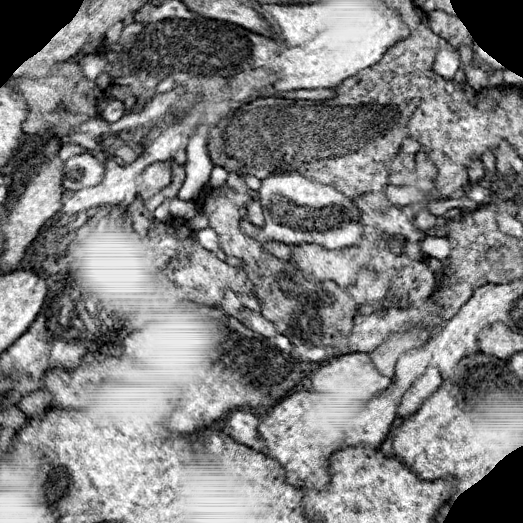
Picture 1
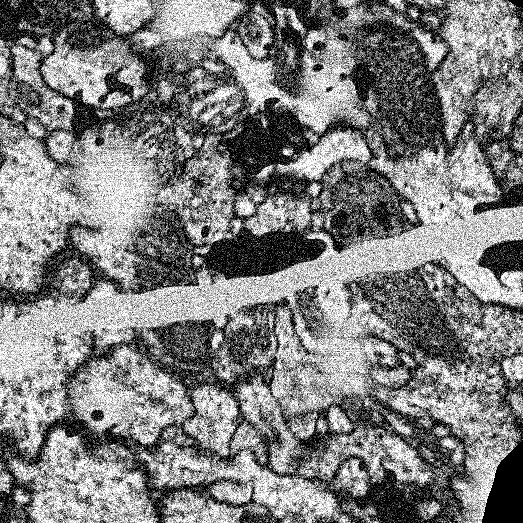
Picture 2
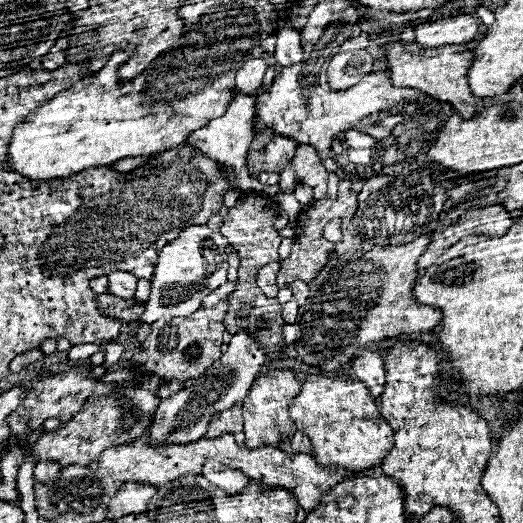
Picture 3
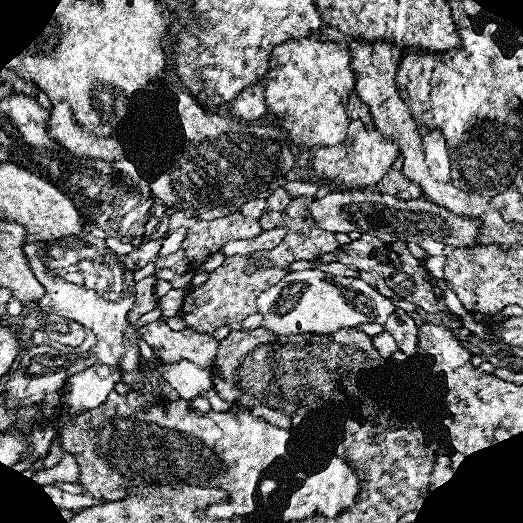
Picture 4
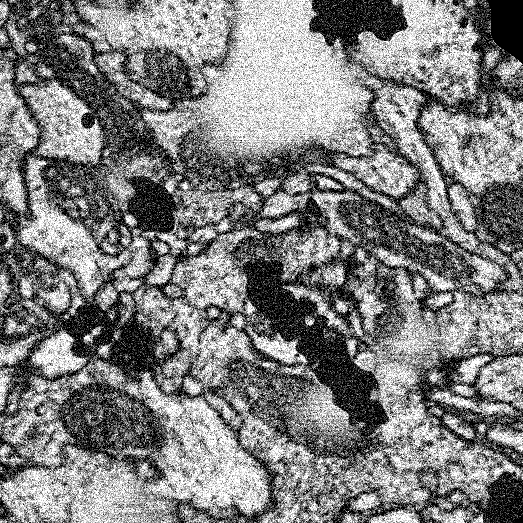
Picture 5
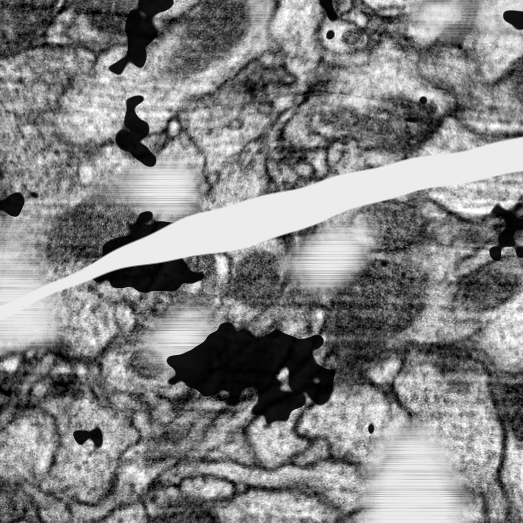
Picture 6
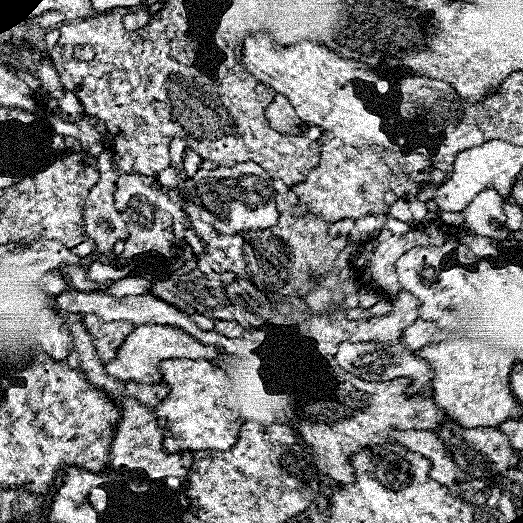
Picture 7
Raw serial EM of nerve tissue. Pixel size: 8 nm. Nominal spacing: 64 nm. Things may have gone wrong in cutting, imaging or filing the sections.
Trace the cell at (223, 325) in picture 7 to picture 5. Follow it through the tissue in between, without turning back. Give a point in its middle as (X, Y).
(300, 182)

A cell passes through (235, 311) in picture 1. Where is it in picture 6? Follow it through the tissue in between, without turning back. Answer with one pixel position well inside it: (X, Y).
(319, 317)

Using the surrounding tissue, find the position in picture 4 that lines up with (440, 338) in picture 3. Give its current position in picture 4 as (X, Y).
(171, 73)

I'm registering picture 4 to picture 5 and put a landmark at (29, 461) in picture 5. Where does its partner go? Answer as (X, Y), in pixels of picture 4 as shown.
(75, 497)

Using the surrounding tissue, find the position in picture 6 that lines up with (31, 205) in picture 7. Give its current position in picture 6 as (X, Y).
(79, 458)

